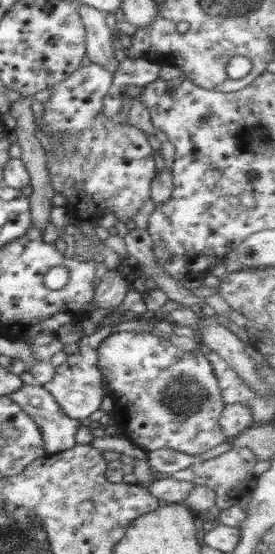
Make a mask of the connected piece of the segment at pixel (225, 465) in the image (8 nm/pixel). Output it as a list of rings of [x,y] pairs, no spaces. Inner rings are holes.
[[[233,447],[218,457],[204,461],[195,461],[190,467],[173,473],[172,477],[178,481],[192,481],[198,485],[209,487],[215,494],[215,505],[218,509],[225,510],[233,505],[238,505],[242,497],[253,492],[257,475],[254,465],[258,461],[256,455],[247,447]]]

